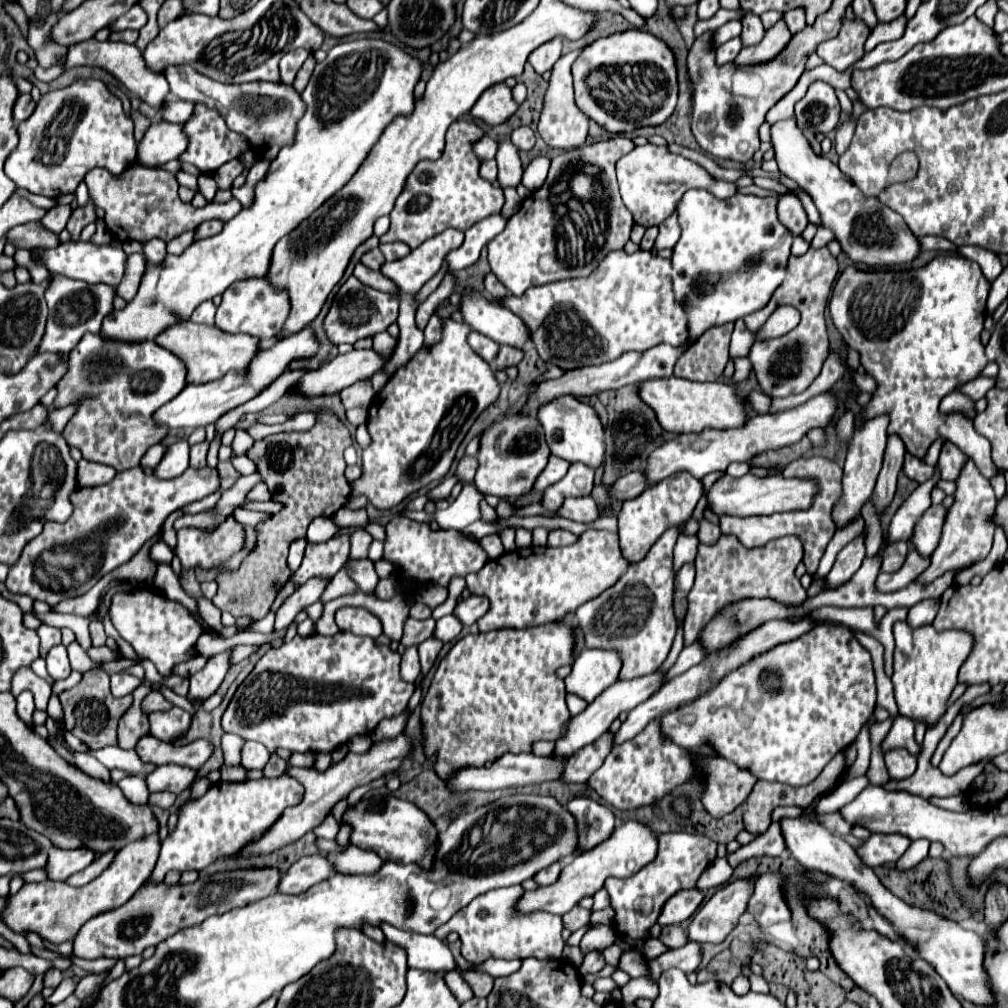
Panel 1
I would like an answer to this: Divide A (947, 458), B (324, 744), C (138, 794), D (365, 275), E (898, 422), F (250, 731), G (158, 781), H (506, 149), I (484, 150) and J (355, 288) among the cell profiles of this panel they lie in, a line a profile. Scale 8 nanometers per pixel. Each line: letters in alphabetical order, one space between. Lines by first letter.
A
B F
C
D
E
G
H
I
J

